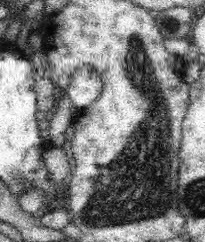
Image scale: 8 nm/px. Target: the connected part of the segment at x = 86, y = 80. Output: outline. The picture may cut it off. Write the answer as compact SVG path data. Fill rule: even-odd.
M83 66L71 74L66 92L72 104L82 109L89 107L100 96L102 87L102 79L98 72L93 68Z

